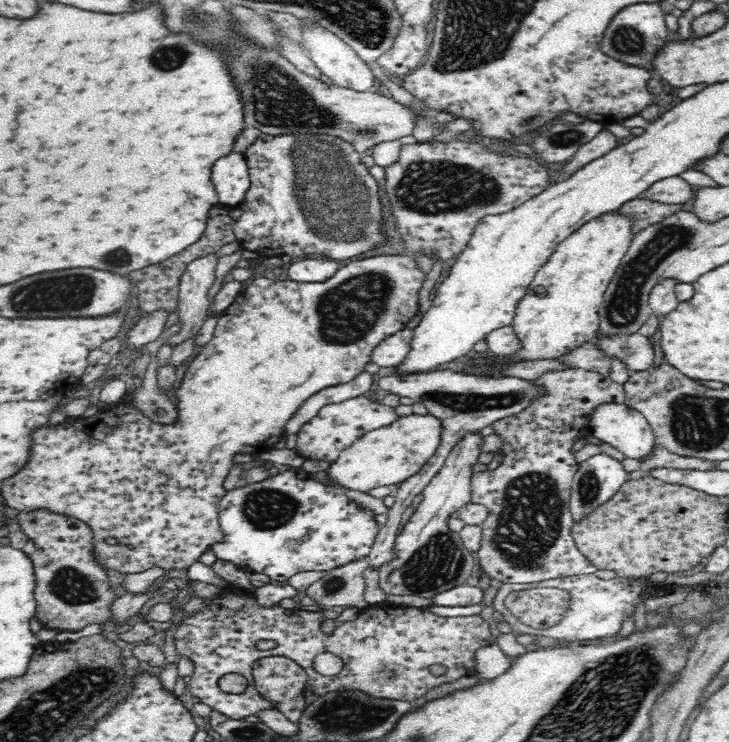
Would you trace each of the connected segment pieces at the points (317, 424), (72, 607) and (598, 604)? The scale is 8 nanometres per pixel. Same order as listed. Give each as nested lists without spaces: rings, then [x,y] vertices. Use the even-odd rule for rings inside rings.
[[[357,396],[342,403],[328,404],[319,413],[300,426],[297,432],[295,449],[306,459],[326,460],[333,463],[345,448],[350,448],[360,436],[388,426],[398,415],[392,407],[385,406],[379,401],[372,402],[366,396]]]
[[[47,508],[19,512],[15,518],[36,547],[32,557],[36,575],[34,594],[38,604],[36,618],[40,624],[57,632],[77,632],[90,624],[114,623],[112,604],[118,597],[110,588],[110,578],[106,572],[110,568],[95,555],[90,525]]]
[[[594,573],[587,575],[564,576],[562,578],[550,578],[550,580],[542,580],[542,582],[530,582],[530,584],[516,584],[516,582],[503,583],[495,595],[492,604],[494,610],[504,615],[505,622],[511,629],[532,636],[546,636],[556,641],[564,641],[566,643],[574,640],[602,640],[612,636],[619,635],[622,628],[622,622],[633,616],[634,606],[636,602],[642,600],[642,594],[648,594],[648,590],[654,588],[650,586],[650,582],[644,582],[642,578],[622,578],[615,577],[604,580],[596,577]],[[532,588],[562,588],[570,593],[572,606],[570,612],[564,616],[564,620],[554,628],[548,629],[532,629],[531,627],[522,625],[518,619],[513,616],[505,606],[505,597],[512,591],[523,591]]]

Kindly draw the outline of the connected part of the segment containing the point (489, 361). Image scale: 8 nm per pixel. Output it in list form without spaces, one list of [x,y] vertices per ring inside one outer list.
[[[617,211],[611,212],[586,223],[581,229],[558,244],[556,250],[550,255],[550,260],[538,270],[538,274],[530,283],[524,298],[521,298],[516,305],[510,326],[518,337],[518,350],[508,356],[496,354],[495,357],[490,358],[474,358],[474,362],[470,361],[465,365],[466,372],[464,373],[470,371],[470,375],[480,375],[480,377],[508,377],[499,372],[500,367],[522,361],[560,360],[561,356],[572,352],[580,345],[593,344],[598,337],[599,308],[603,303],[605,290],[620,267],[622,258],[633,239],[630,226],[632,223],[628,217],[620,215]]]

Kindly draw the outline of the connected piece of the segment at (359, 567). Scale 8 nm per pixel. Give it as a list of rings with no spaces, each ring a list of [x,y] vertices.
[[[366,559],[333,568],[320,580],[311,584],[303,592],[322,608],[357,608],[364,610],[372,608],[364,600],[364,577],[362,572],[367,568]]]

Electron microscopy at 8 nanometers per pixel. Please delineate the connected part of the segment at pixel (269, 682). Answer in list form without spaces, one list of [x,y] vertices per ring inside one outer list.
[[[283,656],[258,659],[252,668],[256,690],[277,704],[277,709],[292,722],[298,722],[305,709],[302,690],[308,676],[298,663]]]

